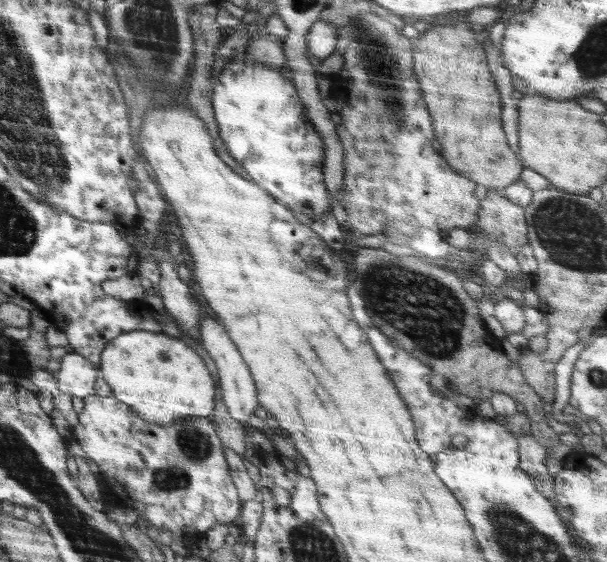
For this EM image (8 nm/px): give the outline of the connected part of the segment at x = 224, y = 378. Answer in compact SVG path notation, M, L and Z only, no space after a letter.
M202 316L200 319L200 338L202 338L202 346L206 348L210 358L214 361L218 368L218 382L220 393L222 393L222 401L228 407L228 413L233 419L241 423L248 422L250 416L255 414L255 410L259 404L257 401L257 388L254 379L246 362L242 360L240 352L236 348L234 342L230 342L226 327L222 326L222 322L218 322L216 317Z

